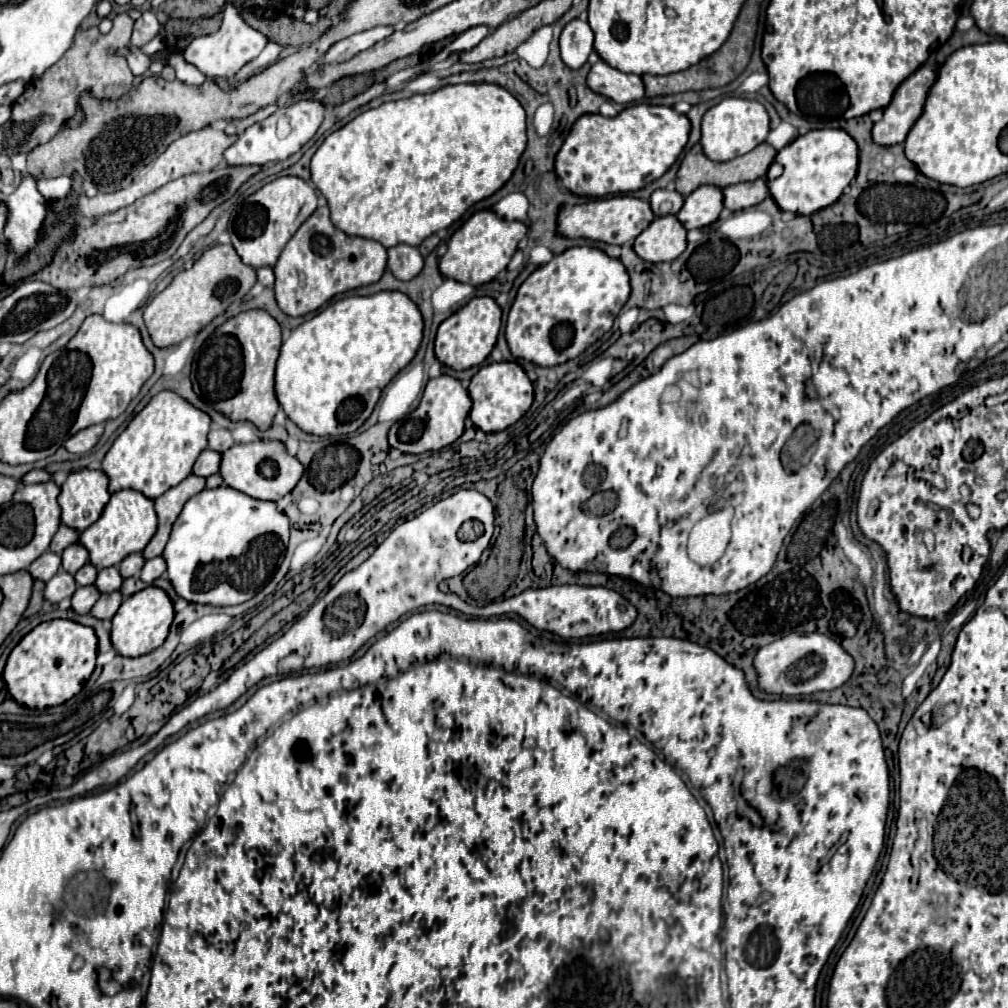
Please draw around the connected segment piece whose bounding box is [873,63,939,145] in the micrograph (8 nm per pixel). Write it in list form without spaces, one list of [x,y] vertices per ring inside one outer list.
[[[923,65],[919,71],[909,75],[899,89],[889,107],[883,111],[883,119],[873,125],[873,141],[879,145],[903,143],[909,129],[921,117],[929,89],[937,79],[939,65]]]

